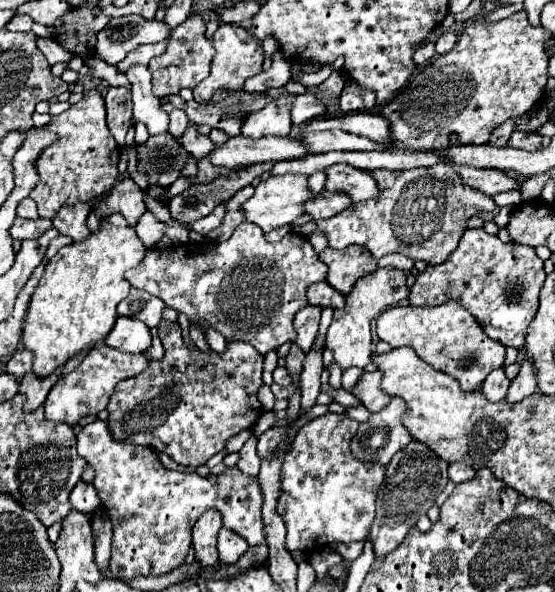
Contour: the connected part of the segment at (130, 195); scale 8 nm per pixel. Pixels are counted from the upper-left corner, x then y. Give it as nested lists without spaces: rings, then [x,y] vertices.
[[[125,177],[123,181],[117,181],[115,187],[103,195],[99,203],[93,205],[89,217],[87,217],[87,227],[91,233],[97,231],[99,221],[111,213],[121,213],[131,225],[139,221],[139,217],[145,213],[145,203],[141,189],[135,185],[131,177]]]

